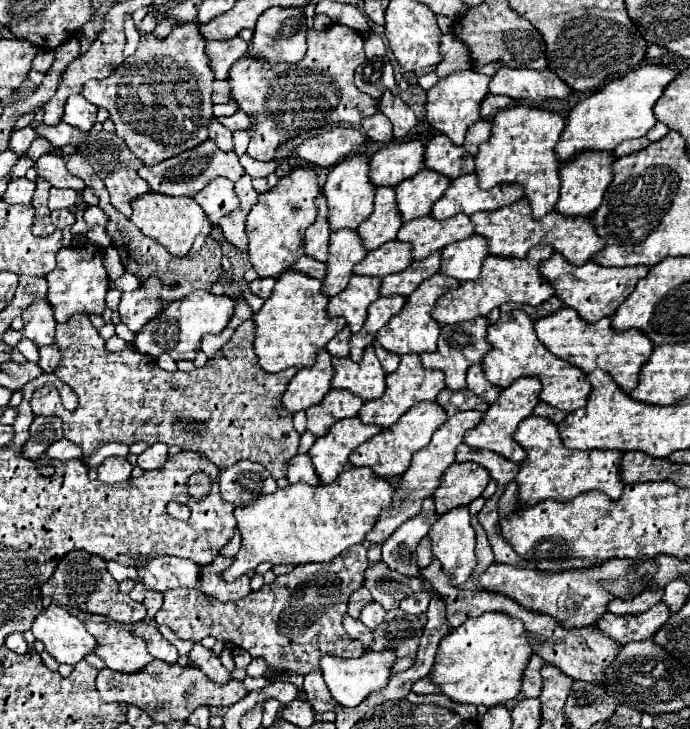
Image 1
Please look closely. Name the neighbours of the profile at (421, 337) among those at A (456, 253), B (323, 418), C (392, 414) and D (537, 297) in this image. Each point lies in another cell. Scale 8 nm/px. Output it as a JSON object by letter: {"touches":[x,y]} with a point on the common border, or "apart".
{"A":{"touches":[449,276]},"B":"apart","C":{"touches":[410,353]},"D":{"touches":[436,302]}}

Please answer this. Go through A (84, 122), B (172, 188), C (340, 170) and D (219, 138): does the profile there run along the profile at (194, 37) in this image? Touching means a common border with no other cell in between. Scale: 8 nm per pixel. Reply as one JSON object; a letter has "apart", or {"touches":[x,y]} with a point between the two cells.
{"A":{"touches":[89,101]},"B":{"touches":[177,155]},"C":"apart","D":{"touches":[209,127]}}

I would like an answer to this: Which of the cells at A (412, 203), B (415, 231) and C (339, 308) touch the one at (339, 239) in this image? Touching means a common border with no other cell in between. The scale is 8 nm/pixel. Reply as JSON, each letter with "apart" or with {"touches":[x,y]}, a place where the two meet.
{"A":"apart","B":"apart","C":{"touches":[343,289]}}

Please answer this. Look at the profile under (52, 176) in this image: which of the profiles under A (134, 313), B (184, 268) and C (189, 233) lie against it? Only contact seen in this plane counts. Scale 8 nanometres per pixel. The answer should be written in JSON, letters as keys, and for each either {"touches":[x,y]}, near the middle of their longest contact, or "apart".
{"A":"apart","B":{"touches":[72,173]},"C":"apart"}

